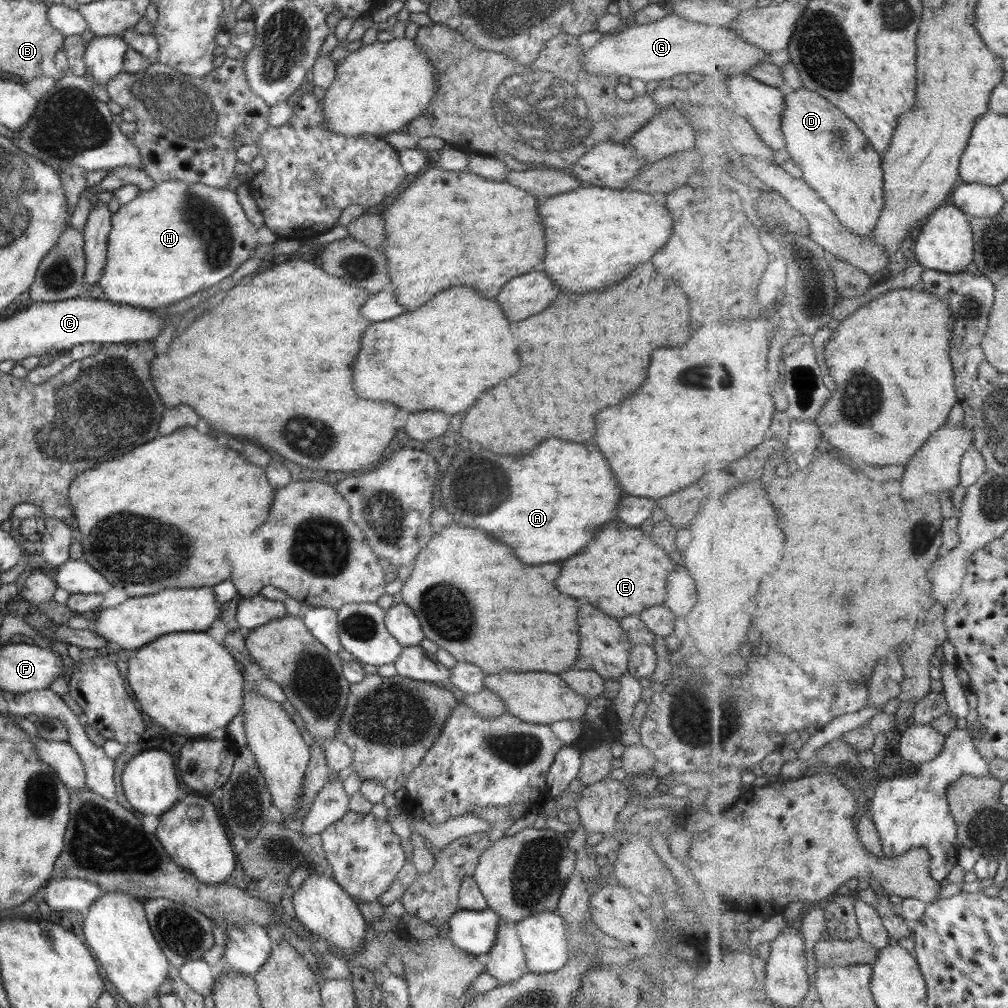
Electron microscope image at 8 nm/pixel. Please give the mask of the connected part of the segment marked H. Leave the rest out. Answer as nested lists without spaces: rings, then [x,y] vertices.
[[[181,179],[158,181],[157,184],[153,184],[150,189],[139,191],[134,199],[121,205],[117,211],[112,214],[110,226],[105,266],[103,266],[100,277],[96,280],[96,293],[113,304],[127,305],[147,311],[162,310],[169,304],[177,303],[182,298],[187,298],[196,292],[202,291],[207,294],[211,291],[216,291],[216,289],[220,289],[223,285],[228,283],[231,273],[245,262],[245,260],[253,256],[253,250],[255,250],[257,246],[273,244],[277,239],[273,233],[267,231],[265,226],[257,229],[253,227],[251,222],[245,217],[245,213],[243,213],[241,205],[239,205],[234,191],[230,191],[225,187],[213,188],[201,183],[186,183]]]

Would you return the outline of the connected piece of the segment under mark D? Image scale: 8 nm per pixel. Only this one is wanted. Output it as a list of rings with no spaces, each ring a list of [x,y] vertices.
[[[807,87],[786,92],[783,129],[787,140],[785,153],[804,172],[803,180],[814,188],[838,216],[844,227],[865,240],[873,237],[885,206],[884,163],[868,136],[836,104]]]

